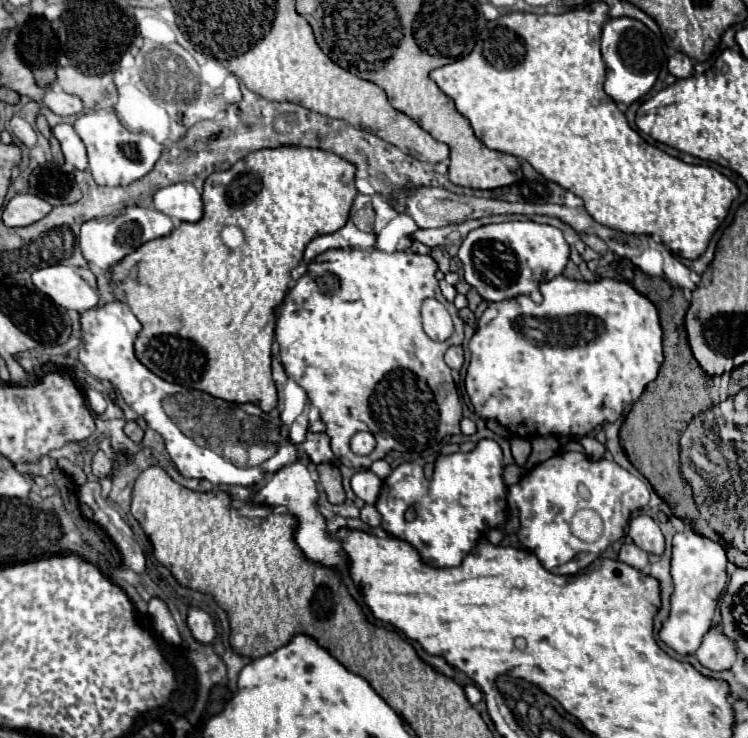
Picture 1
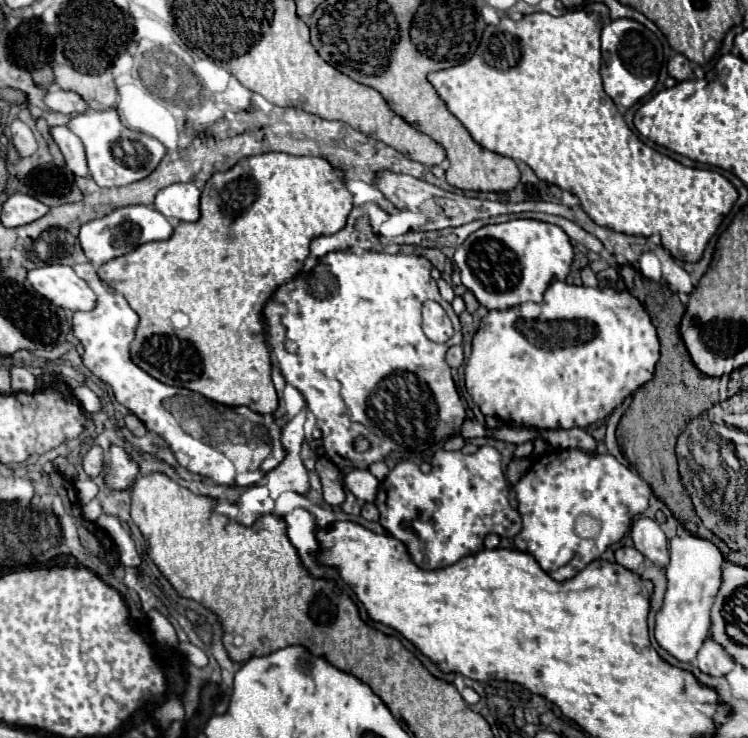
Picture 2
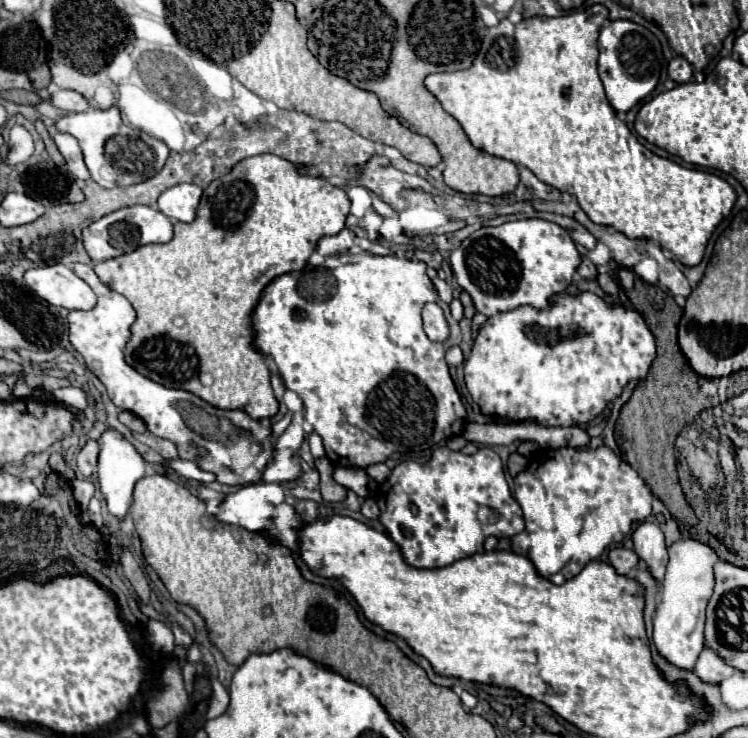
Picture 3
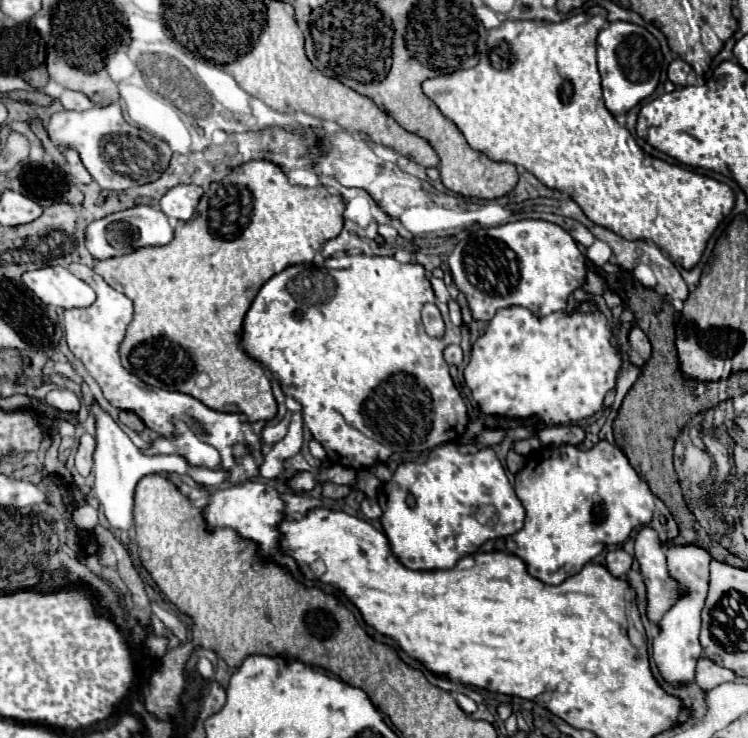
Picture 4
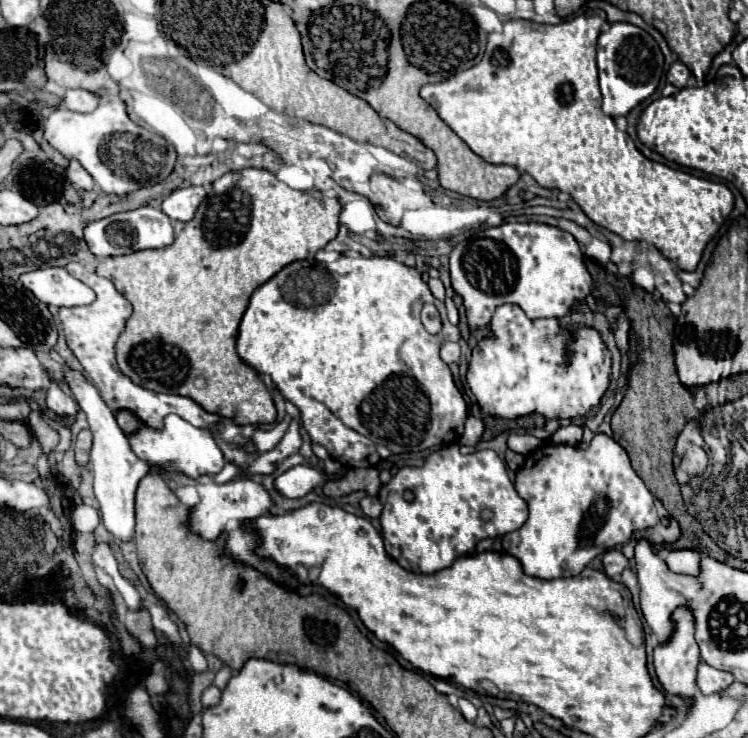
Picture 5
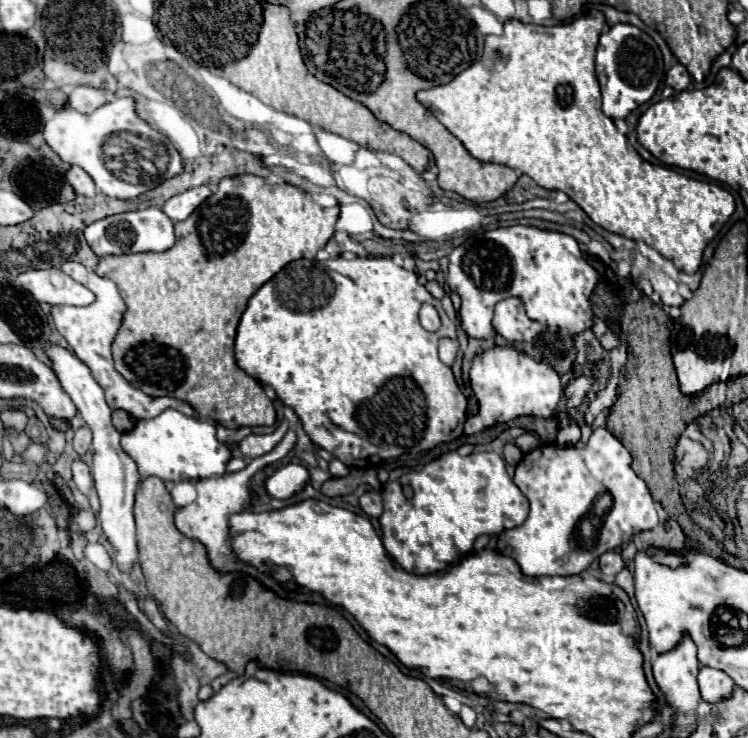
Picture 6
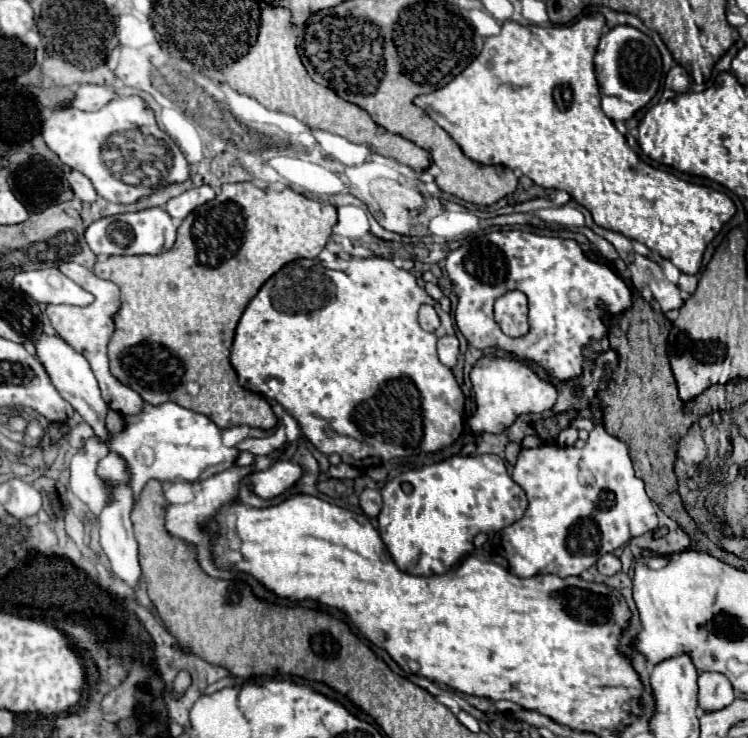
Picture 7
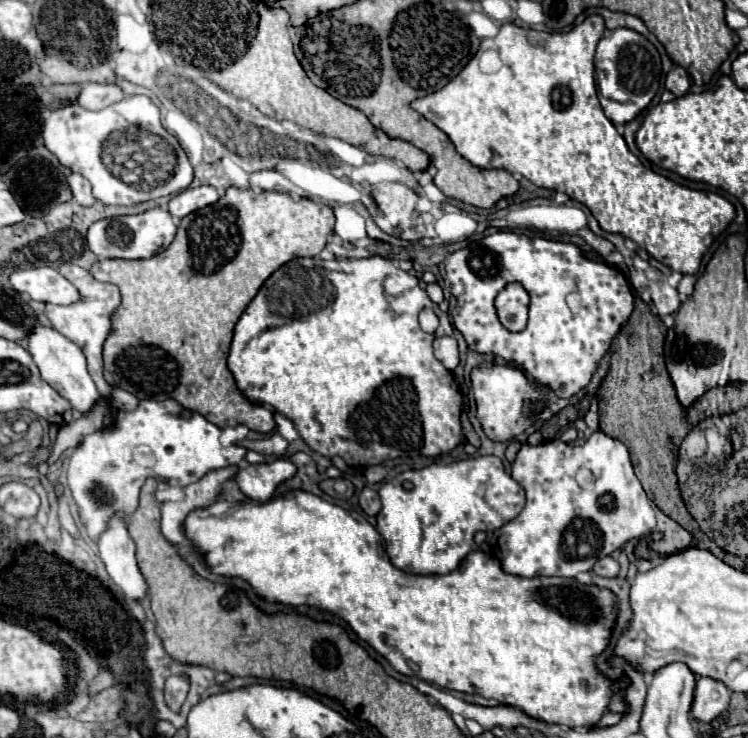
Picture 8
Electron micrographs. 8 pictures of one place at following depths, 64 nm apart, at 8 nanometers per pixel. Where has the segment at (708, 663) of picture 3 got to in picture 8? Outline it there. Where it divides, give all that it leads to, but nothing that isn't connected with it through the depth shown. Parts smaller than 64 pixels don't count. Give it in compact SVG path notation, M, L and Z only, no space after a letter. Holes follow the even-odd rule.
M700 678L694 690L694 700L692 700L692 718L698 722L710 722L716 716L720 716L730 702L730 690L710 678Z

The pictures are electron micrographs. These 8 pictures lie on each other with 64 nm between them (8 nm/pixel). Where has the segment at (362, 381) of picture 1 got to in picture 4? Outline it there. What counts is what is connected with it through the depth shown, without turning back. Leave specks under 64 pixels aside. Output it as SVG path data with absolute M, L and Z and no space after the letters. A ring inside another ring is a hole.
M360 254L356 260L358 264L346 270L302 264L288 266L272 276L246 312L240 348L272 372L286 396L302 404L304 424L310 428L314 440L324 446L328 460L360 470L386 462L390 450L398 454L422 452L438 444L460 440L466 430L468 414L450 378L448 364L442 358L446 340L448 344L460 344L460 328L450 322L446 304L440 304L440 310L444 310L448 336L432 338L424 332L420 322L422 306L426 302L438 304L424 276L424 268L420 264L400 264L392 256L370 258Z

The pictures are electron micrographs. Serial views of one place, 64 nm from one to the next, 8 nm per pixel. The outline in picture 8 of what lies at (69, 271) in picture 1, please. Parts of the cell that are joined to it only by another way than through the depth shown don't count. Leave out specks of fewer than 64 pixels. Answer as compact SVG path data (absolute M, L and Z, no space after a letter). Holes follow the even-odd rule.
M54 268L16 270L10 274L10 284L36 302L74 304L78 300L78 290Z

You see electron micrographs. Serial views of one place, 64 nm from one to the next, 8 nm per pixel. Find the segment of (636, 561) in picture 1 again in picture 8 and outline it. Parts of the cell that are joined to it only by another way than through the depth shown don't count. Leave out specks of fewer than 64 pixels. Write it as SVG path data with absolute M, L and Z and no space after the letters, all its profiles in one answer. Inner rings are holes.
M610 556L598 560L598 562L594 564L594 568L592 568L594 574L604 576L604 578L616 578L616 576L618 576L618 570L620 570L618 562L616 562L614 558L610 558Z

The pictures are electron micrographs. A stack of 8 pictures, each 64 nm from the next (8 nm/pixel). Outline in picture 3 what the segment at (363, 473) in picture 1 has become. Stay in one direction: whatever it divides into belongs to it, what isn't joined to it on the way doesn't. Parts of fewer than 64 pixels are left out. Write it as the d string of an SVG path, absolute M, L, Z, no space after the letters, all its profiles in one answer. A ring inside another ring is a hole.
M336 466L332 478L334 478L340 486L344 486L344 488L356 492L358 496L364 496L364 498L370 496L370 492L368 492L368 480L370 480L370 478L368 478L366 470L362 470L362 468Z

